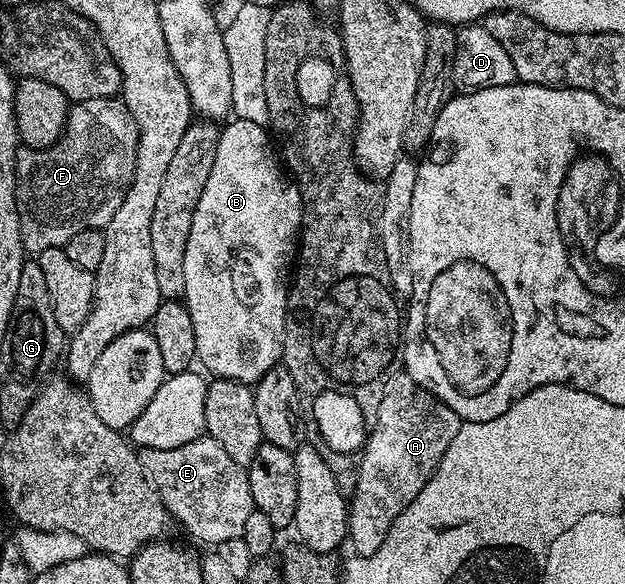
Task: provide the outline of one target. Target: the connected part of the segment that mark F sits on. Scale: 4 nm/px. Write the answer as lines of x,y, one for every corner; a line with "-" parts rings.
119,97
99,98
69,105
64,137
56,145
44,150
17,149
16,211
29,255
64,246
77,232
107,226
134,180
139,139
128,105

